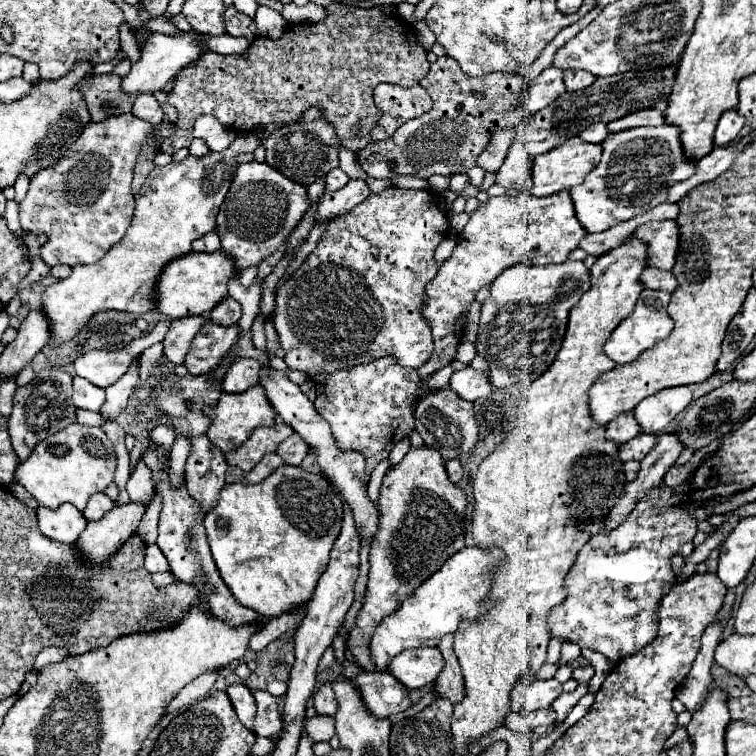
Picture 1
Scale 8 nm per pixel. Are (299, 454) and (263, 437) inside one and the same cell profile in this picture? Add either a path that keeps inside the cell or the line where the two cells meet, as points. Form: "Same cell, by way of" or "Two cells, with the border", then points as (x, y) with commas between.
Two cells, with the border (275, 452), (275, 450), (277, 450), (277, 448), (287, 438), (289, 438), (291, 434), (294, 433)

